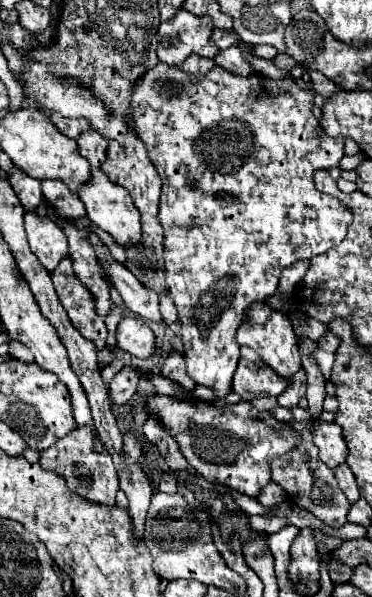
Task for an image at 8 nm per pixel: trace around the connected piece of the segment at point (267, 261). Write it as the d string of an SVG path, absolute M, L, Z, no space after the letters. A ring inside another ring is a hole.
M32 48L20 50L18 54L26 62L18 76L26 98L38 100L48 112L86 118L90 128L106 140L122 142L128 132L134 132L144 142L162 178L158 218L166 234L166 282L182 324L188 374L198 384L212 388L218 398L224 398L232 390L232 376L240 358L236 330L246 320L246 310L254 302L266 302L276 292L284 268L296 260L324 254L346 238L348 224L352 222L350 208L318 192L312 180L316 170L338 166L344 156L344 138L332 138L322 130L312 114L314 94L298 88L294 78L272 80L256 72L242 78L218 66L204 76L190 76L182 74L178 66L158 62L134 84L130 96L132 116L118 118L80 80L56 76L46 64L34 60Z

